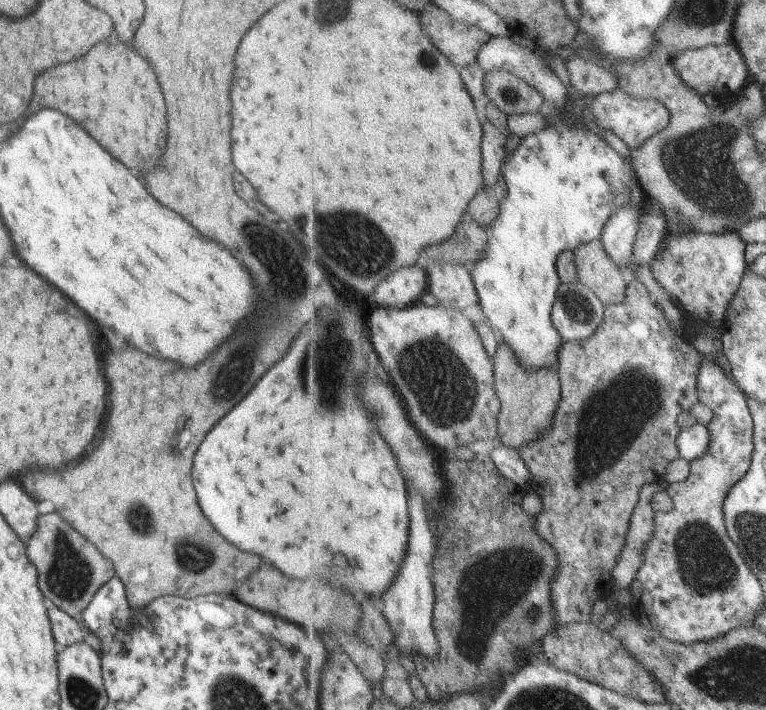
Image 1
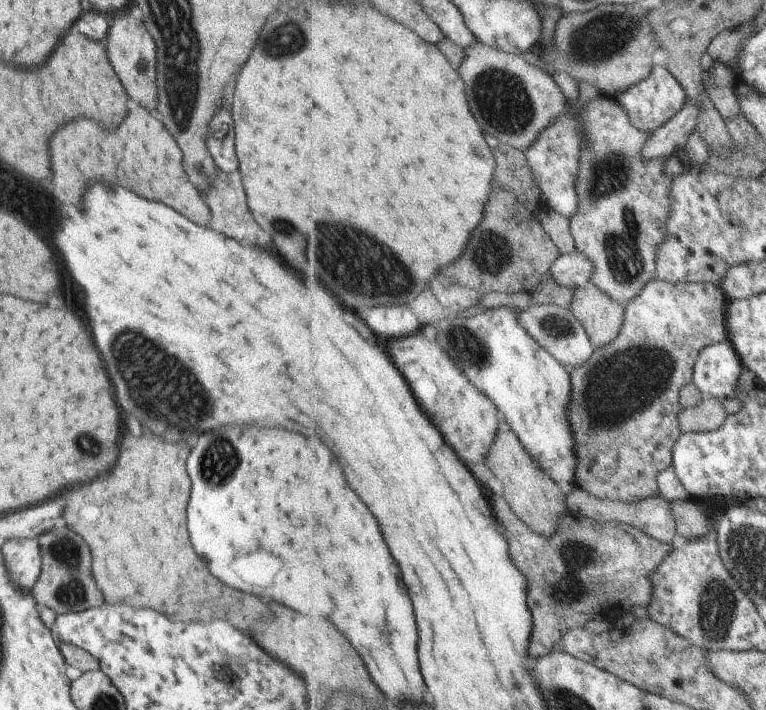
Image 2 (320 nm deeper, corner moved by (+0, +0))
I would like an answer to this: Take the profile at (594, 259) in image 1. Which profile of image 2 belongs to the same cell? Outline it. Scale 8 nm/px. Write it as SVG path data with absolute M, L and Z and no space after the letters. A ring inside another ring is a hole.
M594 285L575 289L571 311L587 331L596 349L602 349L611 344L619 336L624 325L625 306L607 297Z

